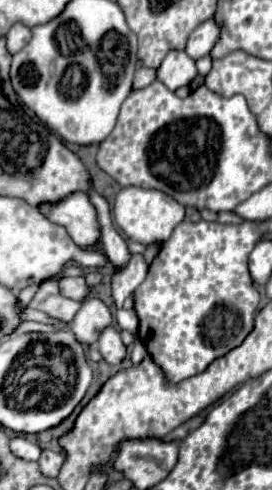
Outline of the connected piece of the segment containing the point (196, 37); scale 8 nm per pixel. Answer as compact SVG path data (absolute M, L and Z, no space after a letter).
M207 20L207 22L199 24L199 26L191 32L191 36L189 36L189 40L187 40L185 52L187 52L193 60L199 60L199 58L203 58L203 56L209 54L209 50L213 48L213 44L215 44L217 38L219 38L219 26L215 24L215 20Z

